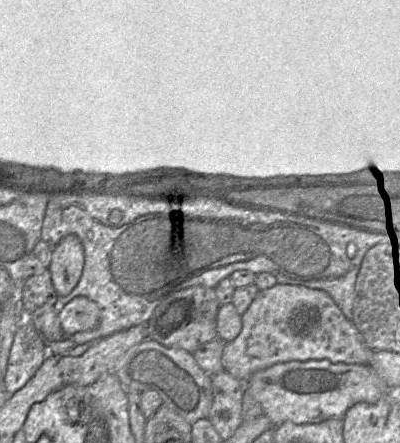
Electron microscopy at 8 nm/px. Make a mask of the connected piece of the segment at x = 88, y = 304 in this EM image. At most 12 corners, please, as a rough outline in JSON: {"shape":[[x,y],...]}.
{"shape":[[76,297],[58,313],[73,335],[97,327],[100,309]]}

